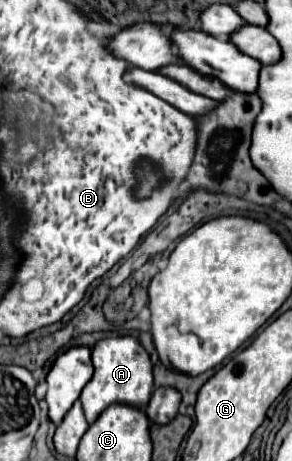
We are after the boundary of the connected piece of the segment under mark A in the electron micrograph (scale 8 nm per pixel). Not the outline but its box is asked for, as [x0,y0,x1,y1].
[81,337,153,425]

